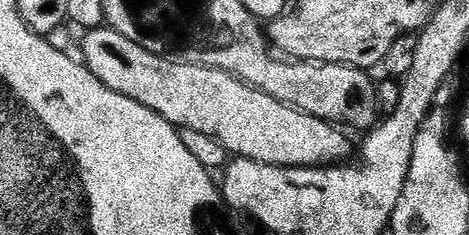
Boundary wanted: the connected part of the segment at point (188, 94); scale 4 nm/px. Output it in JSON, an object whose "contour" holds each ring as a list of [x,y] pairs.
{"contour":[[[108,27],[90,29],[82,37],[85,38],[81,41],[80,60],[91,71],[91,75],[99,79],[99,83],[111,87],[111,91],[119,95],[127,95],[127,99],[135,99],[135,103],[155,111],[178,130],[190,129],[203,131],[203,135],[211,135],[216,141],[223,143],[225,150],[234,158],[246,157],[252,161],[288,169],[311,169],[348,162],[349,152],[352,149],[354,152],[355,145],[341,134],[344,132],[334,122],[307,115],[294,105],[279,103],[279,99],[246,85],[231,73],[206,65],[191,65],[176,59],[157,57],[139,43],[131,43],[131,39]]]}

